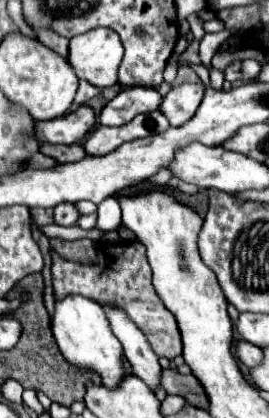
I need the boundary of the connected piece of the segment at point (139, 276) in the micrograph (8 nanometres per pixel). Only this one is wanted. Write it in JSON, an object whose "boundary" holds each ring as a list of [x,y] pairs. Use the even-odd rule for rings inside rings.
{"boundary":[[[98,242],[98,264],[90,266],[62,260],[56,252],[52,252],[52,278],[56,300],[68,294],[82,294],[98,304],[114,304],[118,308],[124,308],[124,312],[144,332],[156,354],[168,360],[182,354],[182,340],[176,326],[176,318],[154,292],[152,270],[146,260],[146,248],[140,242],[122,242],[116,246]]]}

